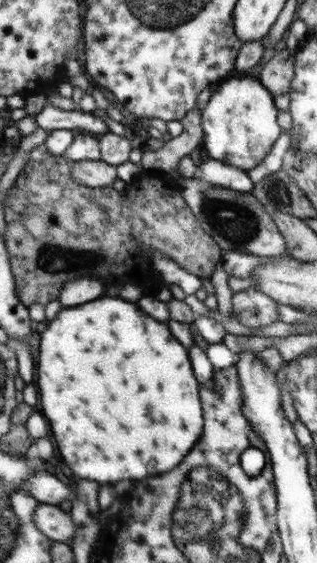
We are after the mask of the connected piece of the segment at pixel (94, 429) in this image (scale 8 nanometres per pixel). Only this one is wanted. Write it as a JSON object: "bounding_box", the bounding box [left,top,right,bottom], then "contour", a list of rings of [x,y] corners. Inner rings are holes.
{"bounding_box":[37,298,202,482],"contour":[[[98,298],[94,302],[88,302],[76,308],[66,308],[40,334],[38,346],[40,346],[38,348],[40,380],[37,382],[37,390],[40,392],[40,406],[42,406],[44,416],[48,418],[48,424],[52,426],[50,430],[54,434],[56,446],[62,452],[66,464],[72,468],[76,478],[86,478],[86,480],[96,480],[96,482],[120,482],[120,480],[130,480],[130,478],[140,480],[140,478],[156,476],[180,464],[182,458],[194,448],[194,444],[202,436],[202,408],[200,408],[200,398],[198,398],[198,382],[192,372],[188,350],[178,340],[174,340],[166,324],[160,324],[158,320],[150,318],[136,304],[130,304],[118,298]]]}

